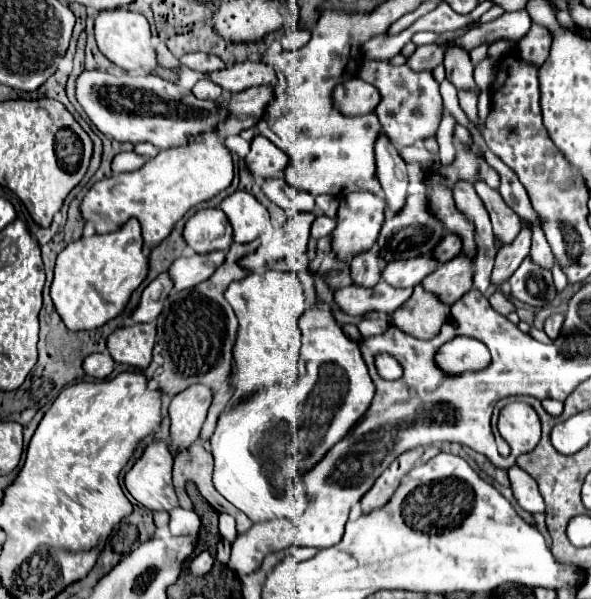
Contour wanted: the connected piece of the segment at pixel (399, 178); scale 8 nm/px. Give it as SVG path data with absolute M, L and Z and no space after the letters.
M379 131L375 141L375 167L387 205L393 213L397 213L403 207L407 195L407 163L383 131Z

